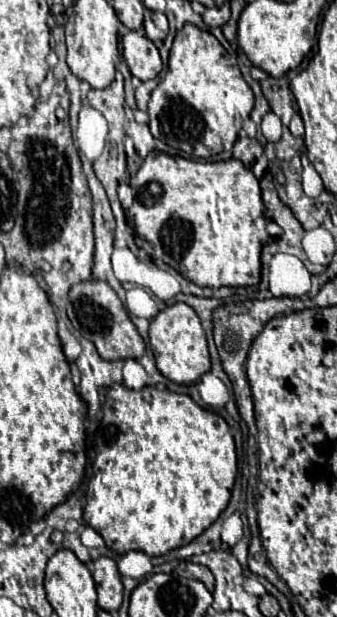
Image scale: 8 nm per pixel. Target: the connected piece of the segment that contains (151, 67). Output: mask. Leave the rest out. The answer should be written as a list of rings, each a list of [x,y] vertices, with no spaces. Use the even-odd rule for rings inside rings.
[[[128,31],[122,37],[122,55],[130,73],[140,81],[154,79],[162,71],[162,61],[156,45],[136,31]]]

